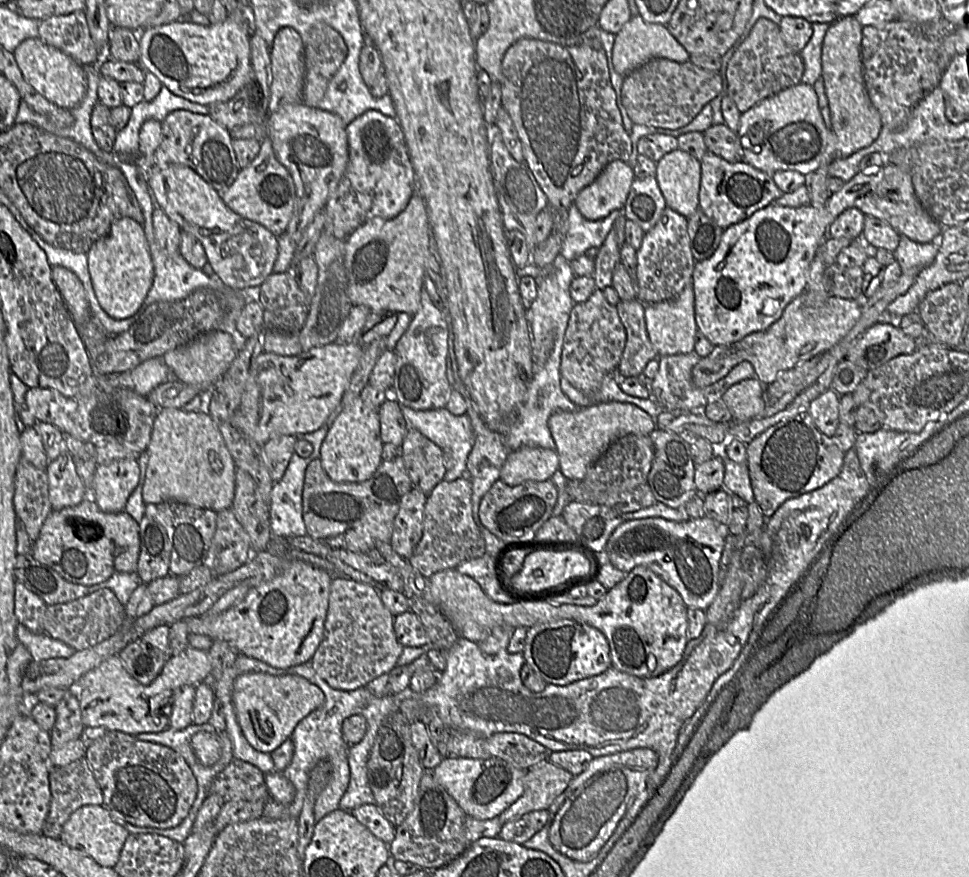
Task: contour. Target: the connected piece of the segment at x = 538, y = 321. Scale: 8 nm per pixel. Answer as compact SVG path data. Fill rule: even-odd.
M560 253L550 264L552 271L535 279L536 297L526 310L526 319L531 337L533 376L526 398L519 407L507 432L502 434L503 442L509 451L524 446L542 447L556 450L555 441L548 427L550 416L557 411L575 411L580 406L574 404L562 391L560 385L561 354L564 334L574 302L569 288L574 274L570 263Z

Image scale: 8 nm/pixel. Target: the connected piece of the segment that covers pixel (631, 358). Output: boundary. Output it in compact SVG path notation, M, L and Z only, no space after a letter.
M635 298L619 300L615 307L626 332L626 343L616 375L618 378L638 377L647 363L658 356L647 333L645 304Z

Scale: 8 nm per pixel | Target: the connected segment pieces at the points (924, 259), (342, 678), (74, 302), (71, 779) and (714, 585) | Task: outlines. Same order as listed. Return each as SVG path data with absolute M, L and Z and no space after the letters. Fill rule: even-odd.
M900 236L899 244L892 253L900 265L901 273L916 274L935 261L937 252L938 245L933 242L920 244Z
M334 576L330 584L323 638L311 660L312 667L336 690L352 691L365 687L375 678L397 666L403 646L397 641L394 616L383 605L372 586L346 576Z
M53 266L51 277L79 332L79 328L83 328L92 319L83 284L74 272L63 266Z
M82 757L70 764L49 773L51 803L48 816L43 826L43 835L51 839L60 839L63 825L71 814L82 806L103 805L103 794L88 760Z
M706 515L681 522L647 517L621 523L609 537L604 552L609 562L626 574L639 565L648 567L680 594L687 608L706 610L721 584L724 544L718 523Z

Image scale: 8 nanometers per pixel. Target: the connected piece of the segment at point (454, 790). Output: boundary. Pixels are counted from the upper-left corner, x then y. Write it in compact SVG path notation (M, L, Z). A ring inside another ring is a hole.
M445 756L432 773L436 781L453 797L465 814L479 820L499 816L523 793L525 770L499 757L474 759Z

